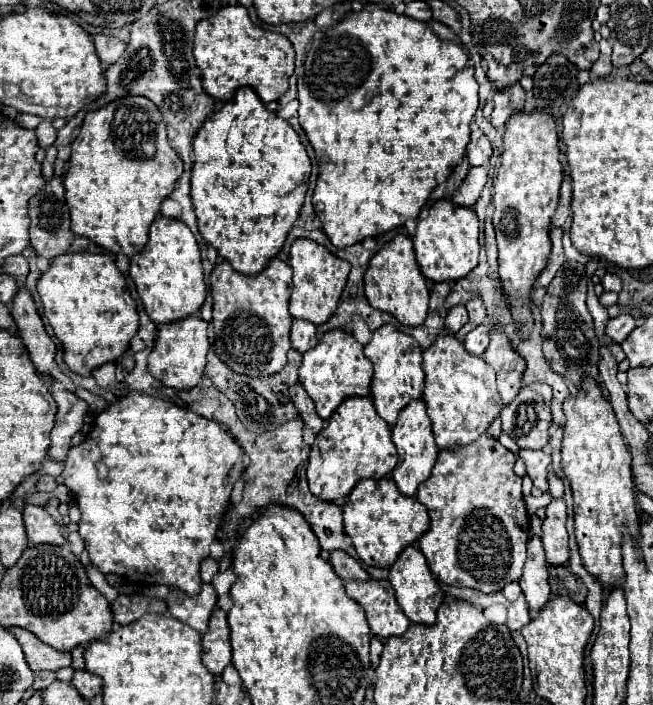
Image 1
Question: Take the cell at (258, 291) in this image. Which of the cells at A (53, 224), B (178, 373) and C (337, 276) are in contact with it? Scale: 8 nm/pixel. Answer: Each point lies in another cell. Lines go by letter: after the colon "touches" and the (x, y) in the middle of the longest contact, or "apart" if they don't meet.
A: apart
B: touches (210, 335)
C: touches (290, 288)

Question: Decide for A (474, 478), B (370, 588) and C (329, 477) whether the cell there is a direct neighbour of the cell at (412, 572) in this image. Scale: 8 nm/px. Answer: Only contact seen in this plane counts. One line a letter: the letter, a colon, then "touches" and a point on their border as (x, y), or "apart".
A: touches (427, 564)
B: touches (398, 602)
C: apart

